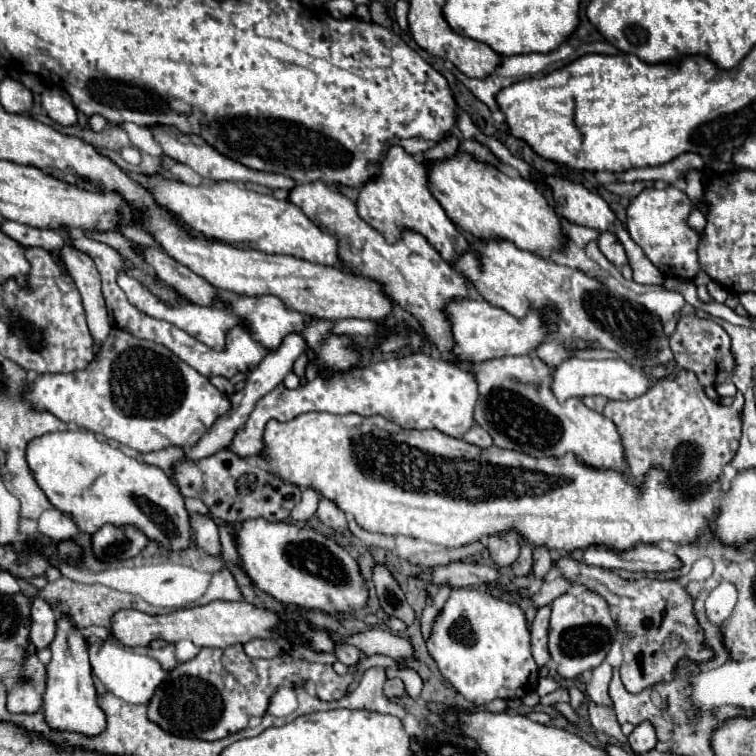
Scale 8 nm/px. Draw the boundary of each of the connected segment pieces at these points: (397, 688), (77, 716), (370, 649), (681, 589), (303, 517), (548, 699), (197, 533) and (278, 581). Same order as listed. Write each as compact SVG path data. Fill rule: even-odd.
M388 679L386 685L384 685L384 695L386 695L388 699L398 699L398 697L406 695L404 681L402 681L402 679Z
M68 615L56 619L56 637L50 643L52 659L46 665L46 693L44 693L44 715L52 729L80 731L84 735L98 735L106 727L106 717L96 703L96 689L92 683L92 667L88 661L88 645L80 635L80 629L70 621Z
M372 627L362 633L346 635L344 643L358 647L364 655L386 655L392 657L394 661L406 661L406 659L416 659L414 647L406 637L400 637L392 631Z
M572 557L558 559L556 565L566 579L582 583L590 591L598 591L608 601L608 605L618 607L618 627L624 633L624 643L622 643L624 659L620 665L620 677L622 677L624 687L630 693L640 693L646 687L652 687L656 683L670 683L676 677L678 661L682 661L684 657L692 663L704 663L704 661L710 661L714 657L712 647L708 647L704 643L704 631L702 631L702 627L696 619L696 613L694 613L694 599L686 591L684 583L680 583L676 579L662 579L660 581L660 579L648 579L648 577L628 581L628 579L622 579L620 575L616 575L614 571L590 567L590 565L584 565Z
M304 487L302 489L302 499L300 503L292 509L290 517L294 521L308 521L314 513L316 513L316 507L318 507L318 493L312 489L312 487Z
M556 689L552 693L540 699L542 705L554 705L554 703L568 703L568 691L566 689Z
M192 513L190 515L190 527L194 533L194 541L200 549L204 549L210 555L220 553L220 541L218 541L218 529L216 523L202 513Z
M266 519L244 521L234 533L242 567L256 587L284 605L316 609L324 613L356 613L368 605L366 581L356 559L334 539L298 527L294 523L270 523Z

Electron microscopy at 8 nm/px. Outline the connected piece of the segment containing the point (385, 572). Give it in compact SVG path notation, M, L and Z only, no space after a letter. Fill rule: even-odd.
M376 563L374 571L372 571L372 581L376 585L376 595L378 595L378 601L380 601L380 607L384 609L384 613L394 615L394 617L402 619L406 625L410 625L414 621L414 611L406 603L404 591L402 591L400 583L396 581L396 577L392 575L390 567L384 563Z

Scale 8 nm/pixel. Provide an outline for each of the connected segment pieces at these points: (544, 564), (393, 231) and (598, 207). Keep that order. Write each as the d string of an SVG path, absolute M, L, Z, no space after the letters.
M536 547L534 549L534 575L544 579L544 575L552 569L552 557L548 547Z
M390 147L384 161L382 161L382 171L380 177L366 183L360 189L356 207L360 217L380 231L388 241L402 237L406 229L416 231L426 237L426 241L442 255L444 261L454 265L462 253L470 251L470 243L466 237L458 231L454 221L446 215L442 205L434 199L430 185L428 185L428 171L426 167L410 153L406 153L402 147Z
M546 177L546 181L554 191L554 203L556 203L554 211L560 217L566 217L572 223L580 223L600 231L612 227L616 217L602 197L590 193L582 185L574 185L560 177Z

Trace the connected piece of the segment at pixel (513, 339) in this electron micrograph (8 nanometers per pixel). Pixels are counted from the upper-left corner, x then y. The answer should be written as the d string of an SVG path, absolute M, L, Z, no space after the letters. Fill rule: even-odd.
M458 299L450 301L444 307L446 319L452 327L452 337L454 337L454 347L452 355L454 361L460 363L484 363L490 359L500 359L506 355L530 355L536 345L540 345L546 337L554 333L554 325L544 325L542 315L536 311L530 311L524 319L516 319L504 309L488 303L486 299Z

